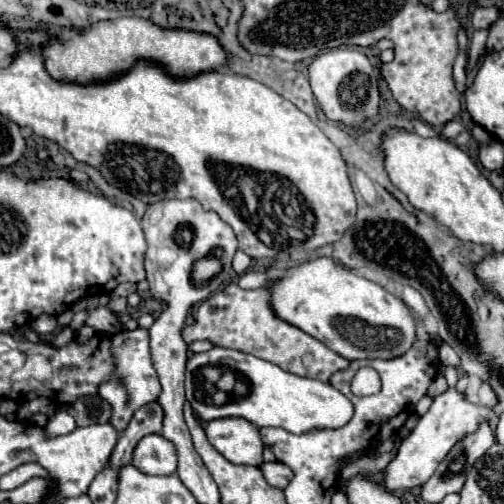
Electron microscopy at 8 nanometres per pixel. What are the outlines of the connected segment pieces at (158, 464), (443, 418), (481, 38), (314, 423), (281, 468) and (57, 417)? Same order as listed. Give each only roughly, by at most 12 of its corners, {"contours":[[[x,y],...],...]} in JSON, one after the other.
{"contours":[[[145,435],[131,463],[149,475],[177,471],[175,445]],[[455,389],[433,399],[383,471],[389,491],[421,487],[497,403]],[[489,29],[474,31],[469,45],[468,63],[476,66],[485,54]],[[225,347],[187,361],[203,421],[289,433],[339,429],[331,383]],[[279,461],[263,463],[267,483],[285,489],[293,471]],[[65,409],[49,417],[43,431],[61,435],[75,429],[75,419]]]}

